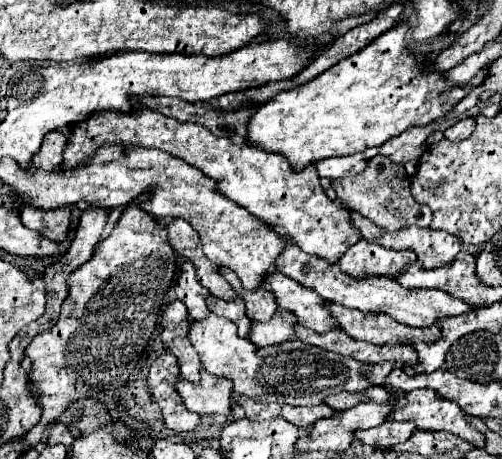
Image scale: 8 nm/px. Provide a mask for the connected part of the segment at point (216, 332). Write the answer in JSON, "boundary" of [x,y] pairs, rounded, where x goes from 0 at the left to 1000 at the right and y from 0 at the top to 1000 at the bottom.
{"boundary":[[[416,686],[404,699],[380,699],[376,743],[396,769],[412,813],[464,830],[468,861],[492,861],[520,878],[572,882],[635,882],[647,865],[679,852],[723,852],[735,843],[727,808],[735,795],[707,782],[643,765],[635,756],[576,739],[544,756],[512,756],[496,739],[472,730],[472,708],[456,695]]]}

